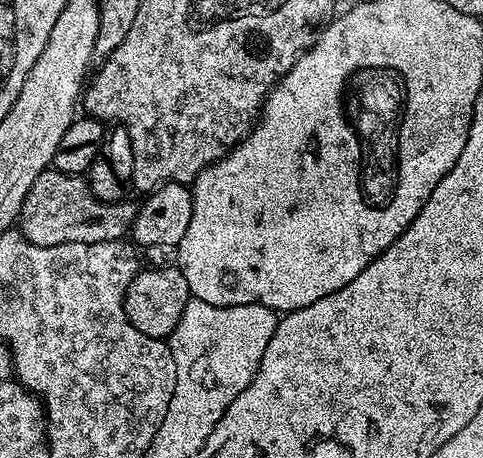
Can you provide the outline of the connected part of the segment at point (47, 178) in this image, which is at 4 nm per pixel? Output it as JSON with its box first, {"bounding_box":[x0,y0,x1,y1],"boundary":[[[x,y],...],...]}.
{"bounding_box":[18,169,136,245],"boundary":[[[48,169],[33,181],[19,210],[18,230],[33,245],[65,245],[66,243],[96,243],[123,239],[132,230],[136,204],[131,201],[106,203],[91,192],[83,175],[70,175]]]}

